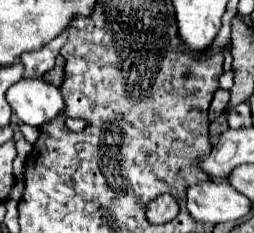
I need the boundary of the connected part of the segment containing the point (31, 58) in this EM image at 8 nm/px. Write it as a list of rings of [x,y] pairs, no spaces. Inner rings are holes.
[[[63,31],[59,37],[55,37],[51,43],[47,43],[41,51],[29,51],[21,55],[21,65],[23,65],[23,79],[35,79],[43,77],[49,69],[55,65],[55,57],[59,55],[59,49],[63,47],[67,37],[67,31]]]

